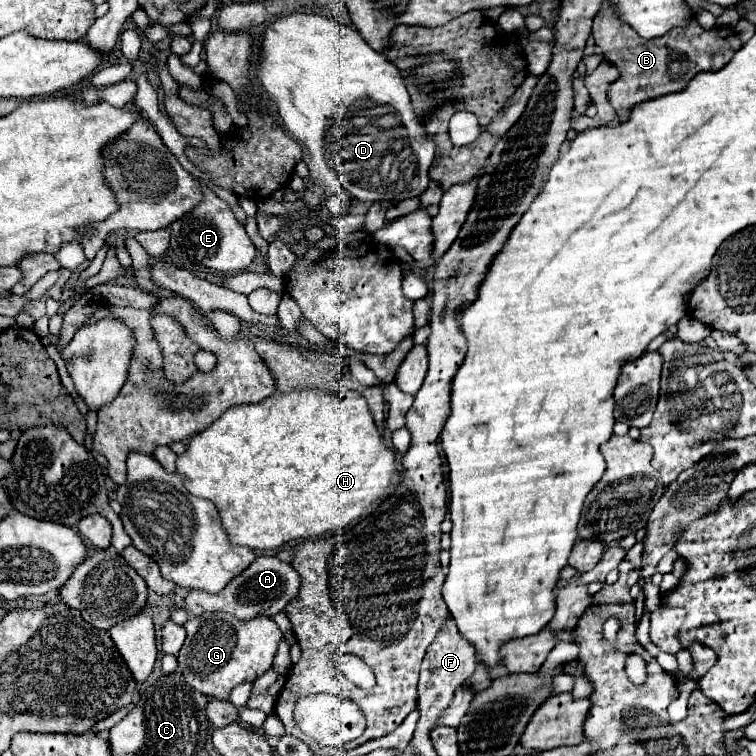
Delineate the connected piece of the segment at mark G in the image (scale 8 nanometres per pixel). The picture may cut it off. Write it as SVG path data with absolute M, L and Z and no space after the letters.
M205 612L201 616L191 616L185 622L185 630L187 640L177 656L179 668L191 688L219 700L229 700L229 694L237 684L253 682L263 676L271 668L277 646L285 638L273 618L257 616L241 622L227 612Z

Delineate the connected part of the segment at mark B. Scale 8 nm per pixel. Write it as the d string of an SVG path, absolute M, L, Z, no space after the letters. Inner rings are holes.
M603 4L599 16L595 16L593 20L593 38L595 44L605 50L605 58L613 62L621 72L621 78L613 82L607 92L609 102L617 110L621 122L629 120L631 108L635 104L671 92L681 92L687 88L689 80L699 72L721 70L743 46L743 42L733 30L729 30L729 34L725 30L723 38L723 34L717 28L703 30L699 22L689 24L687 28L675 28L675 32L671 32L671 36L663 36L663 40L643 40L639 34L635 34L633 28L627 28L627 24L623 24L617 16L611 16L611 8L607 8L607 4Z

